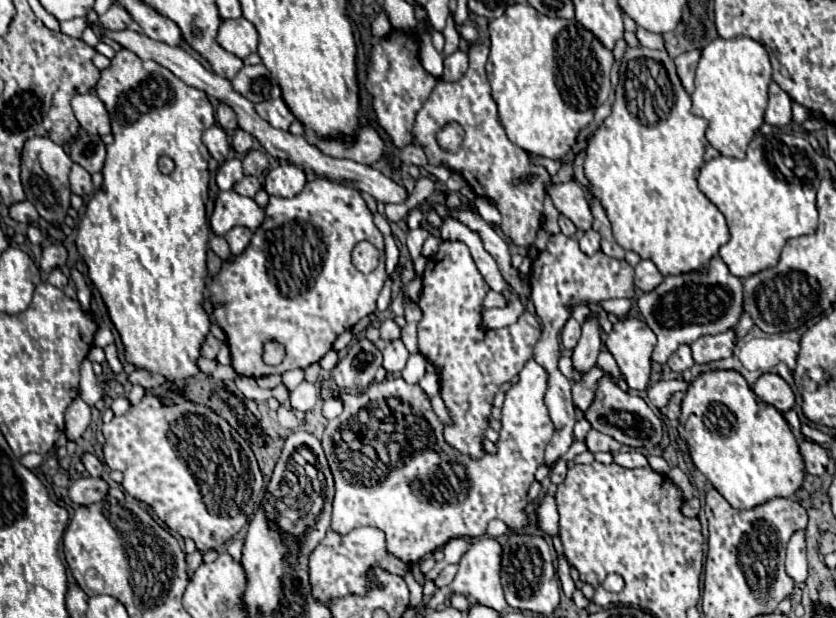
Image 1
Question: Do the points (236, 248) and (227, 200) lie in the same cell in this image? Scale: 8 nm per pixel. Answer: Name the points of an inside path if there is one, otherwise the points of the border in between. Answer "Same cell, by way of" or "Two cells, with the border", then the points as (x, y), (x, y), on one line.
Two cells, with the border (224, 236), (230, 229), (237, 226), (248, 227), (253, 232)

